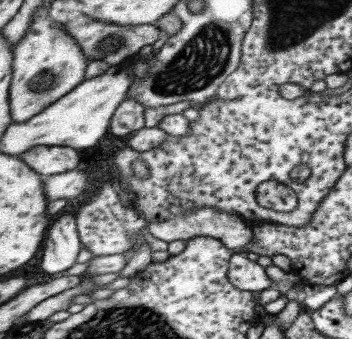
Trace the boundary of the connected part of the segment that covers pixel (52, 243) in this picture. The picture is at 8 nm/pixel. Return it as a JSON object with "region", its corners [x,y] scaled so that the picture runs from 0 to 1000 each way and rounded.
{"region":[[[190,625],[139,667],[128,714],[122,714],[122,737],[116,737],[111,791],[128,808],[179,802],[216,776],[230,732],[210,640]]]}

